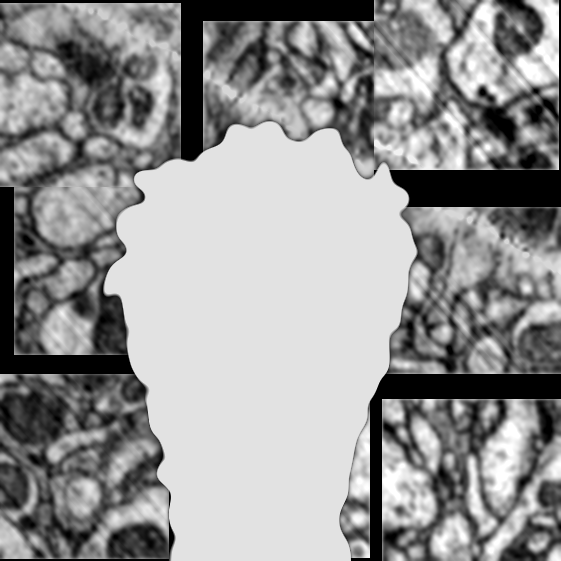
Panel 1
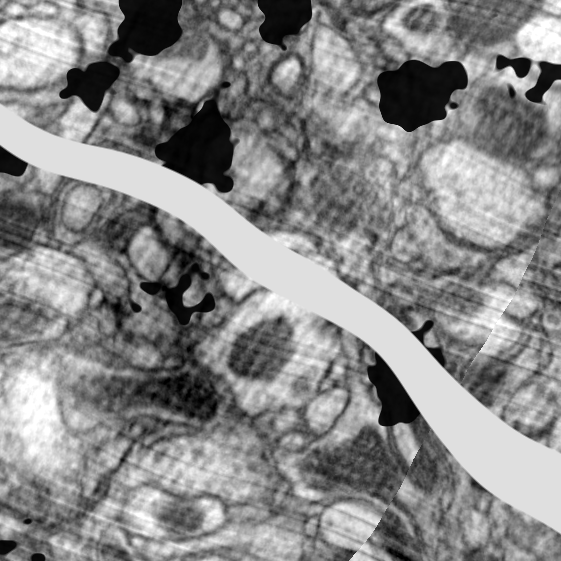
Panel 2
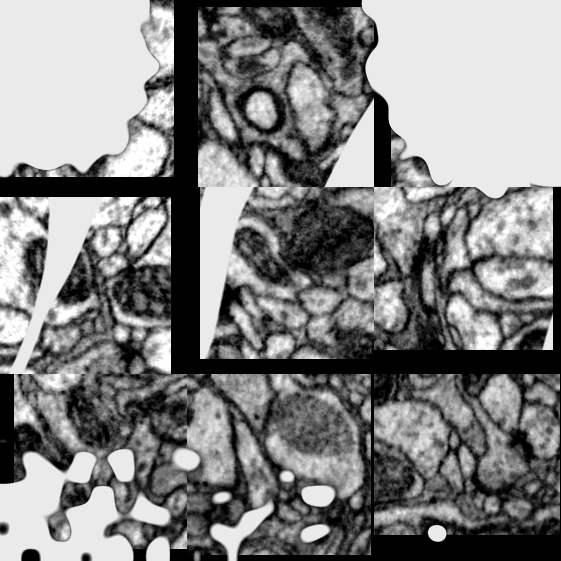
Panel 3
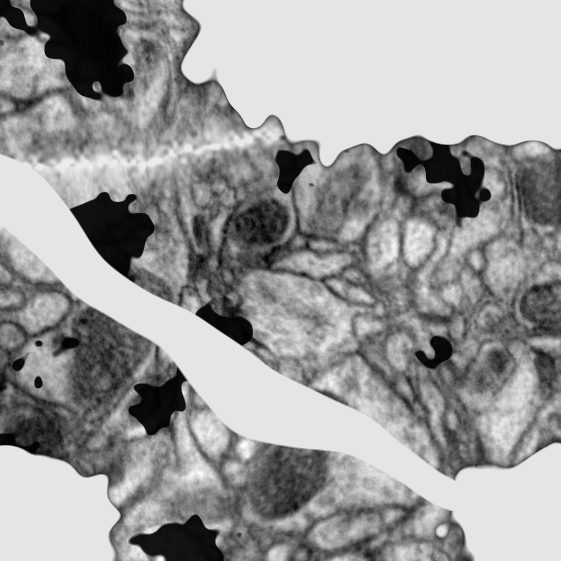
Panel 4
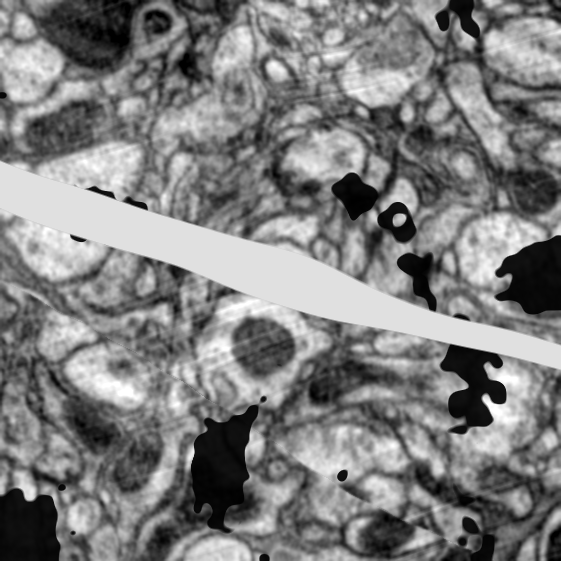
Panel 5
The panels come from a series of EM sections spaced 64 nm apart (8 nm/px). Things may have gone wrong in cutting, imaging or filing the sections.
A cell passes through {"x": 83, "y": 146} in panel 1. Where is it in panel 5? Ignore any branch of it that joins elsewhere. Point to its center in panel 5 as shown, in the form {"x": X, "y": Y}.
{"x": 145, "y": 82}

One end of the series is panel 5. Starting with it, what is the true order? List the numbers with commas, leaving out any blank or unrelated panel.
5, 2, 3, 4, 1

